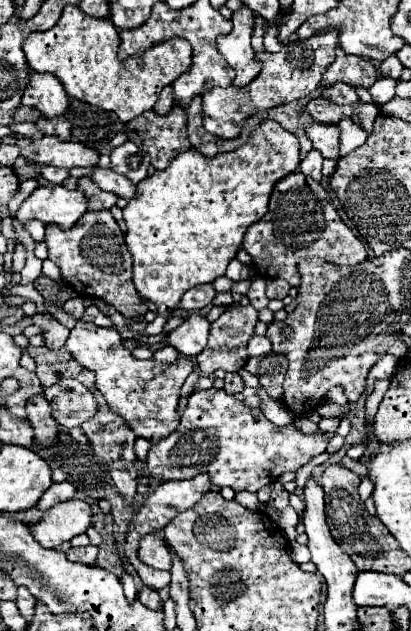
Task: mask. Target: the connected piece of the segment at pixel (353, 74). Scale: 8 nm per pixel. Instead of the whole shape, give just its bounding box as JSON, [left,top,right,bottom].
[321,48,377,88]

